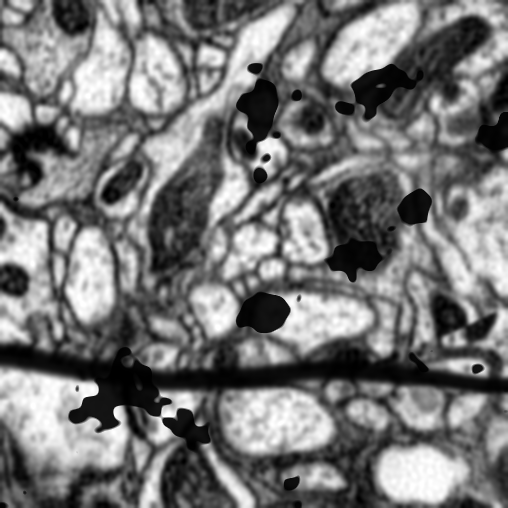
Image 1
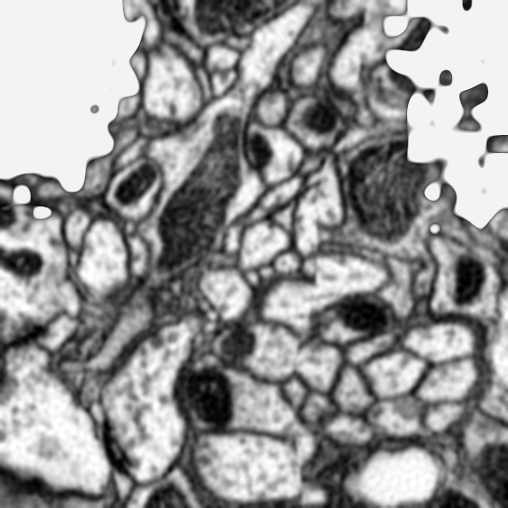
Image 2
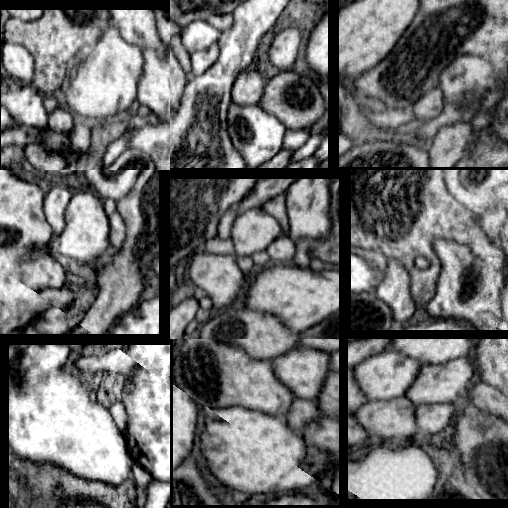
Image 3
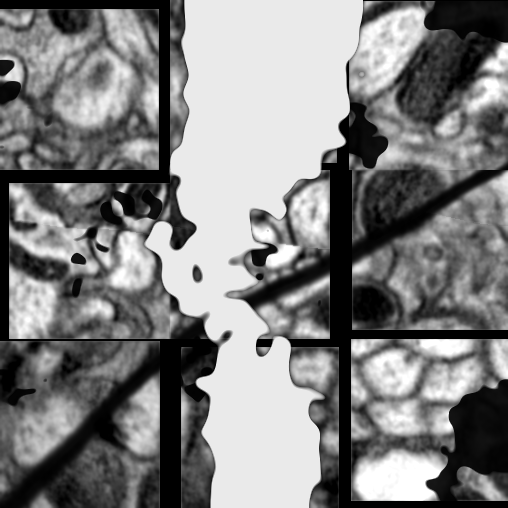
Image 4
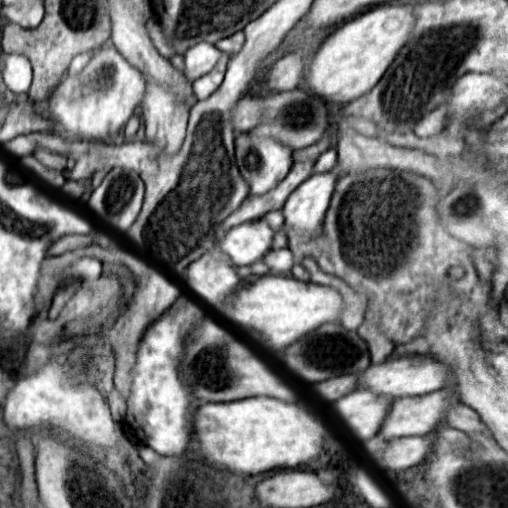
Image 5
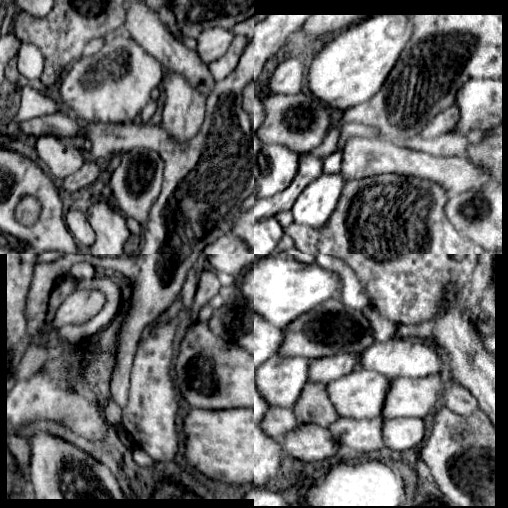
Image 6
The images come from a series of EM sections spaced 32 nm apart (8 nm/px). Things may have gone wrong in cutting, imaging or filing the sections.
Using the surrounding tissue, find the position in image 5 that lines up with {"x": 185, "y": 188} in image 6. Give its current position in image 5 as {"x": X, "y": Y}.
{"x": 166, "y": 209}

